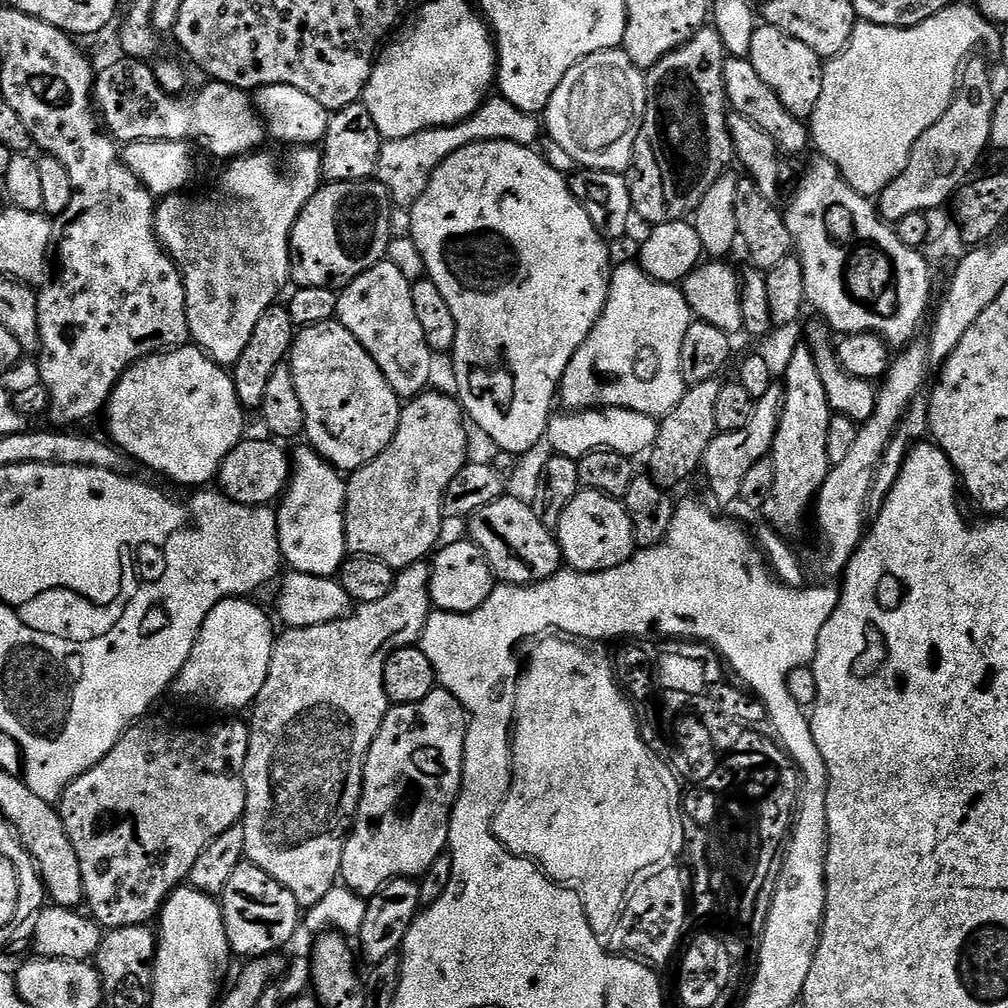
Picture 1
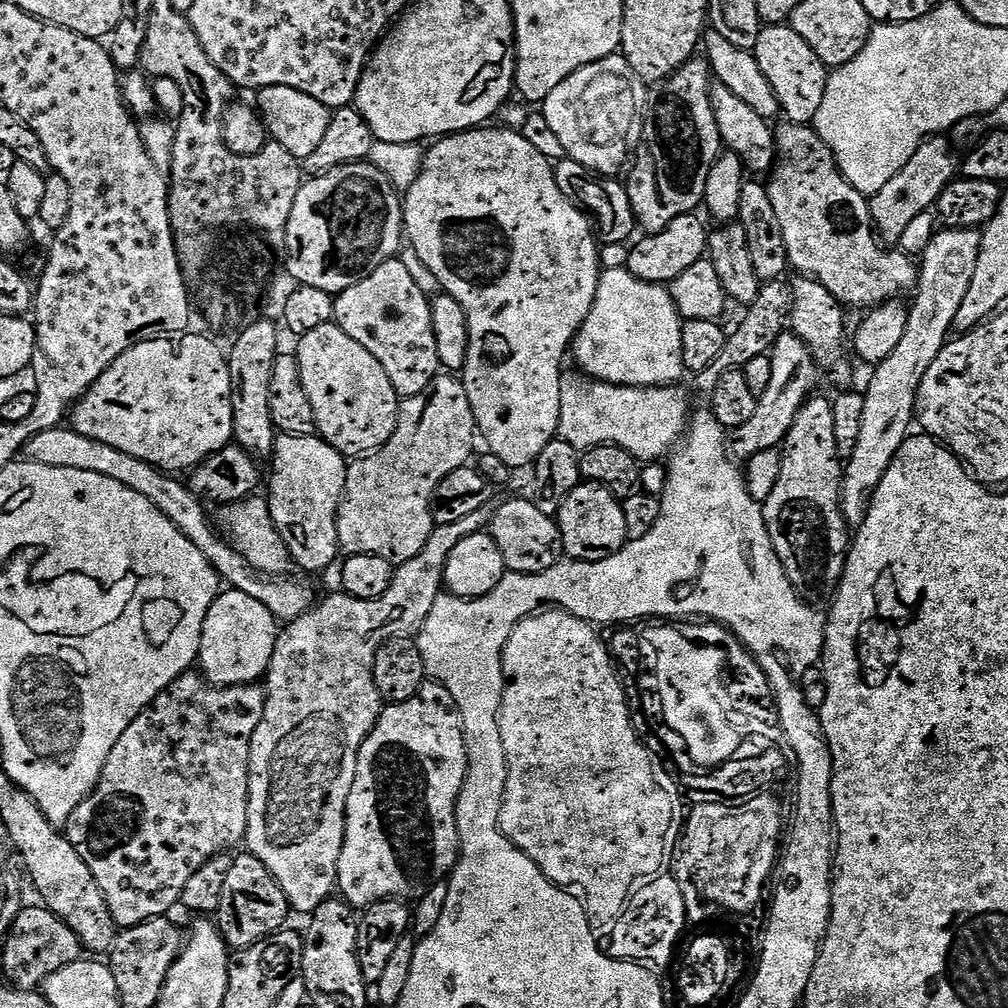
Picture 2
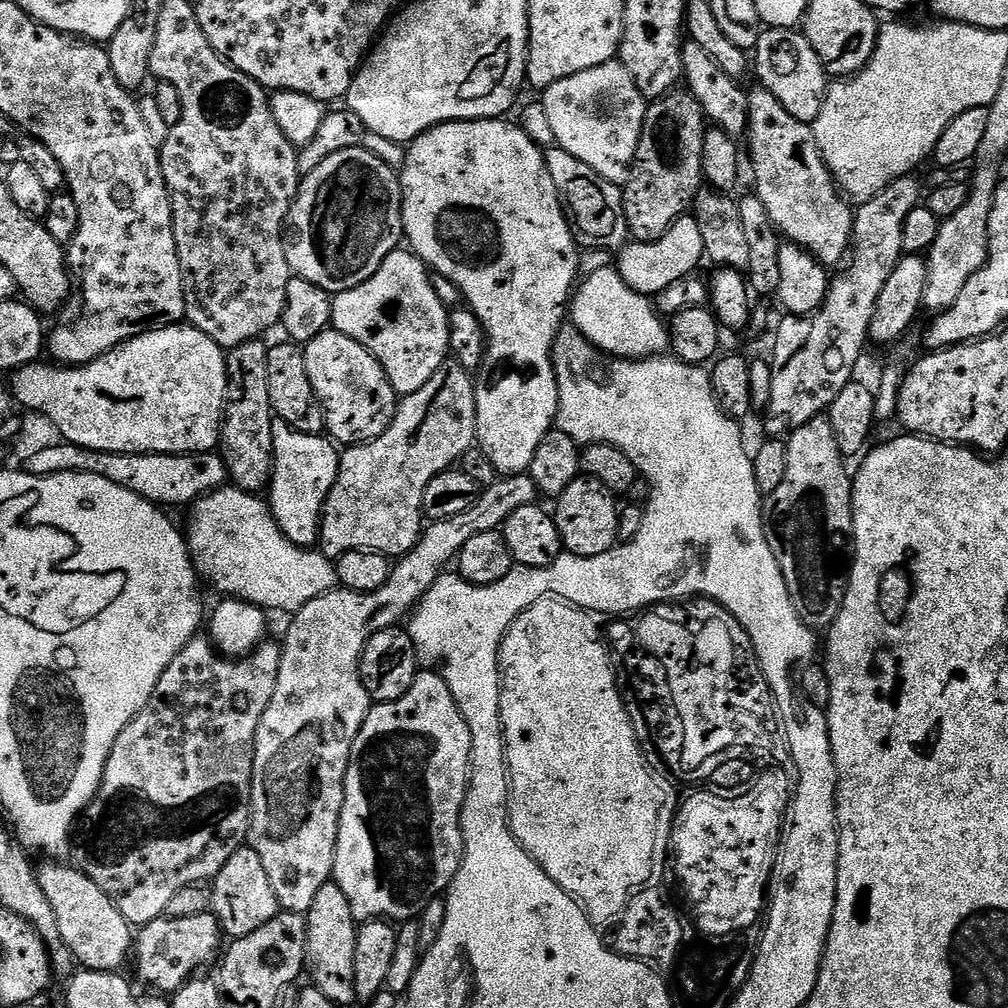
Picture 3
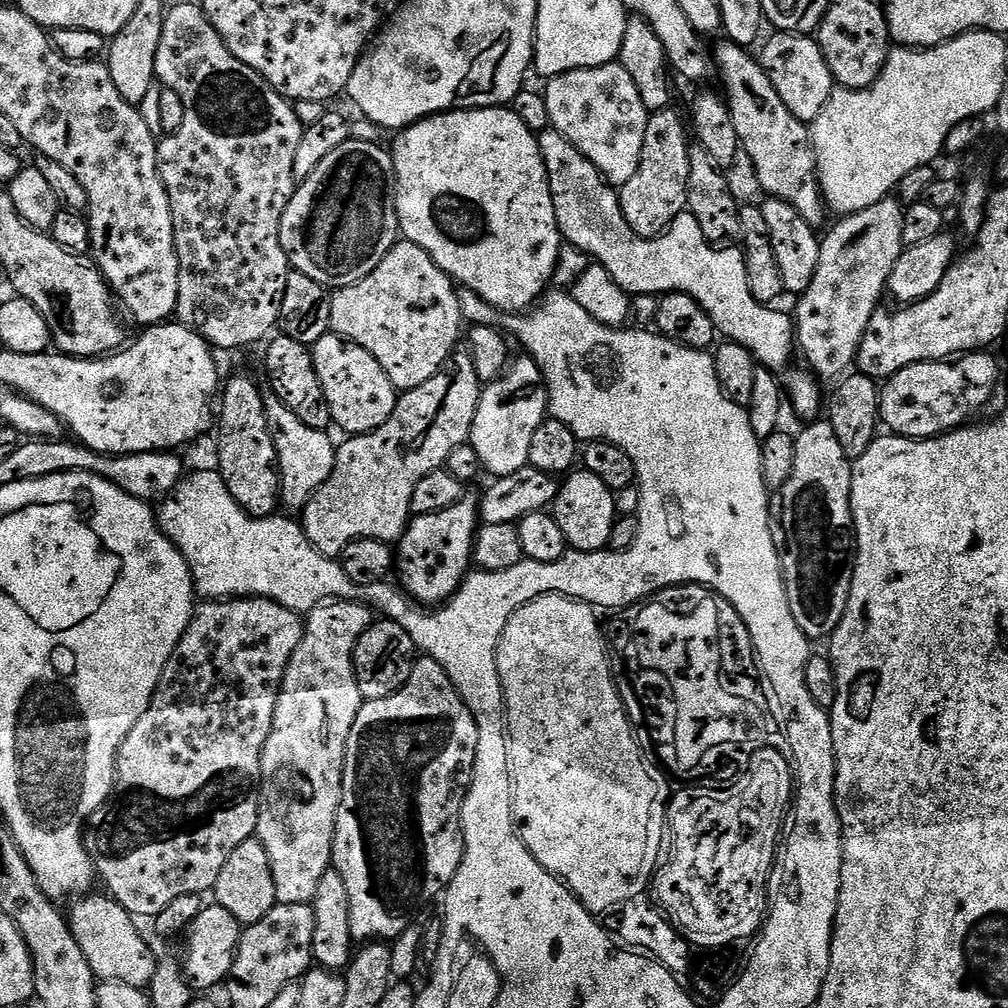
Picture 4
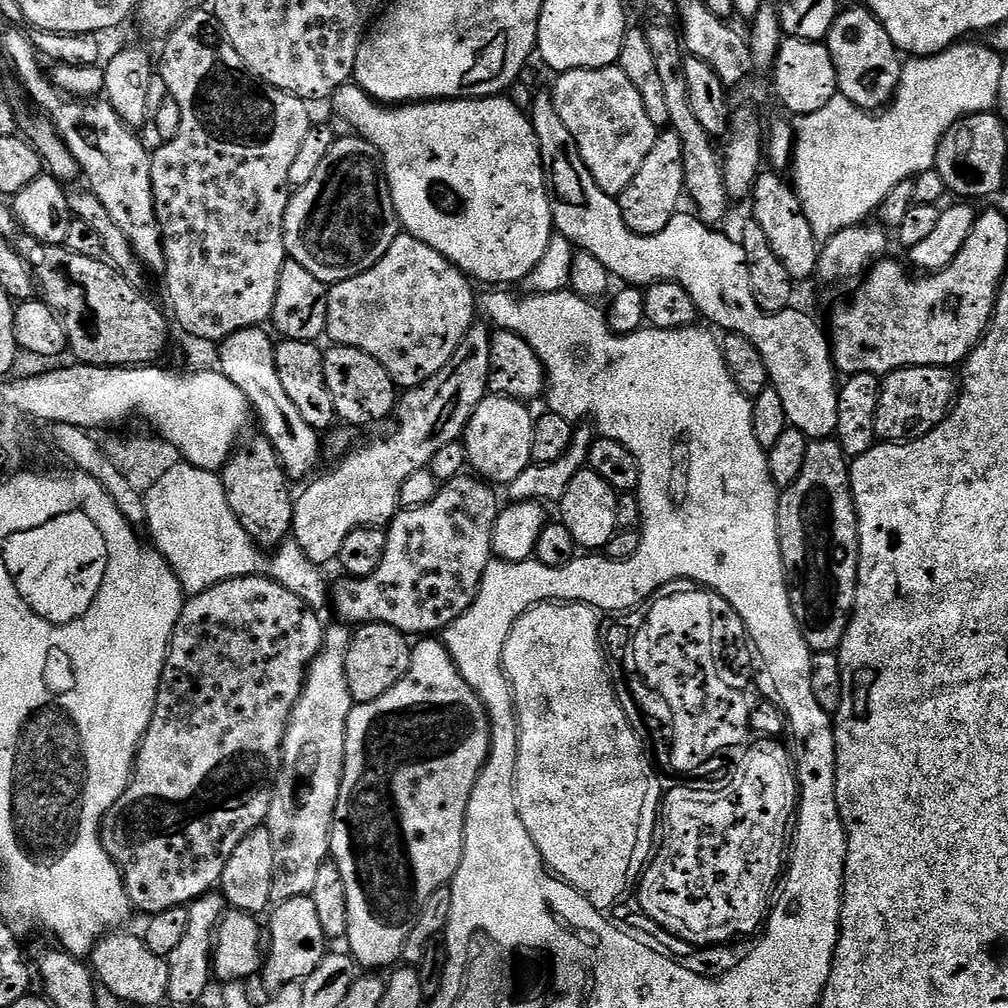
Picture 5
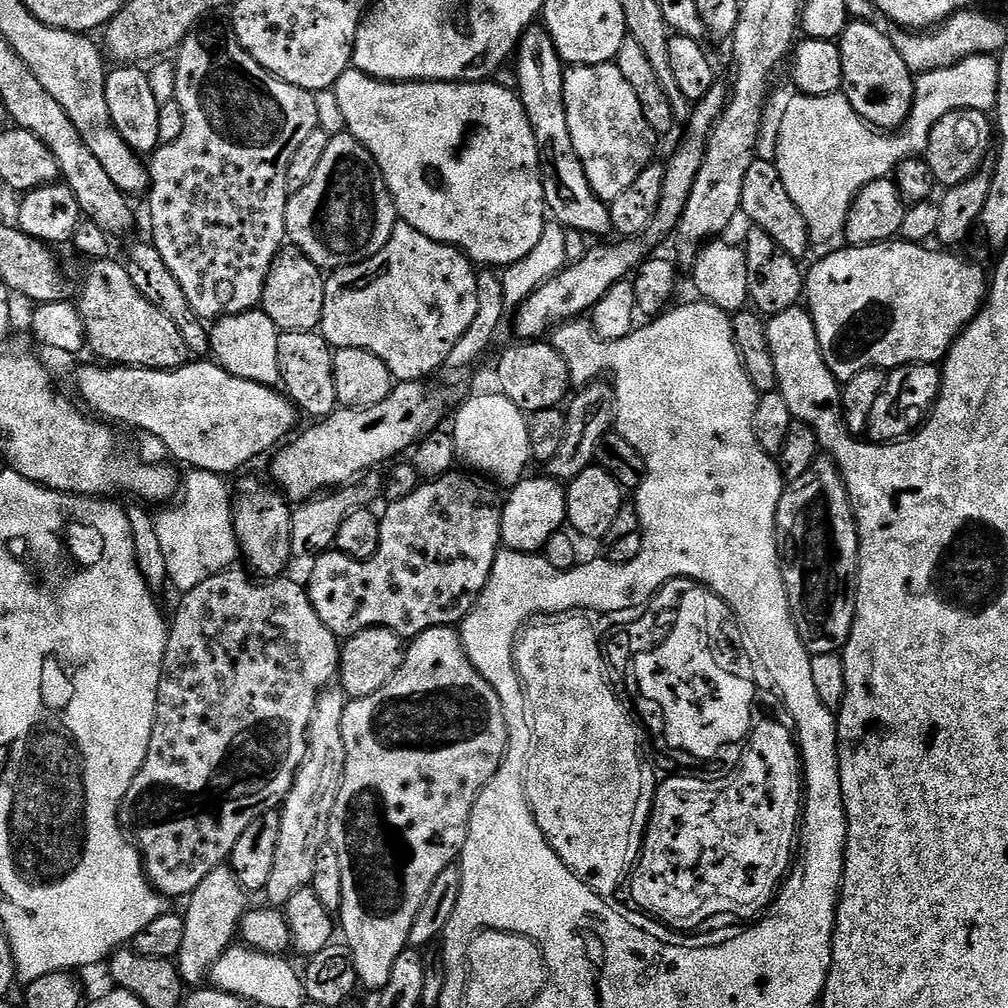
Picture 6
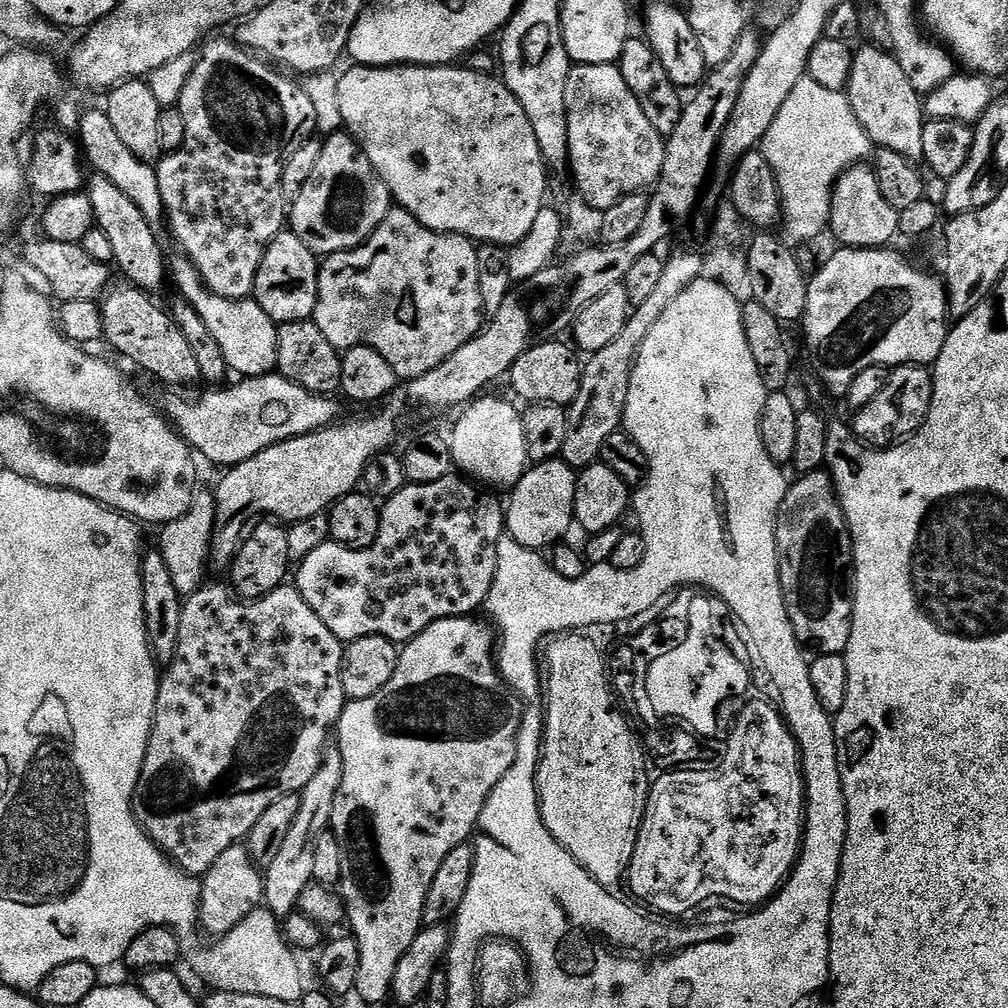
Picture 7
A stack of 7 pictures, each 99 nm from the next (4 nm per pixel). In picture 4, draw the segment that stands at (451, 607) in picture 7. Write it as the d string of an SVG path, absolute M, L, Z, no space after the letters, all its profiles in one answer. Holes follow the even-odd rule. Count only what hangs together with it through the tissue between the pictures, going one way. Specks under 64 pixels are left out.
M472 494L465 495L464 499L450 506L450 510L440 510L438 514L412 516L394 548L394 572L397 577L400 575L399 587L421 606L447 604L470 575L470 569L474 564L474 541L481 524L480 505L477 497L472 497Z

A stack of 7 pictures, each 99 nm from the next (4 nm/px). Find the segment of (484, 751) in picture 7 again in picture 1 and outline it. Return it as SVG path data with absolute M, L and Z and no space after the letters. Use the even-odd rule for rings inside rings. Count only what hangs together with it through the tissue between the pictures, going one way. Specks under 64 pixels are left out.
M437 687L422 702L410 702L389 707L382 726L374 738L364 763L364 785L354 823L344 842L339 879L343 887L371 898L378 889L400 876L423 877L434 858L445 855L448 847L448 827L452 808L460 793L464 743L468 733L468 713L442 687Z

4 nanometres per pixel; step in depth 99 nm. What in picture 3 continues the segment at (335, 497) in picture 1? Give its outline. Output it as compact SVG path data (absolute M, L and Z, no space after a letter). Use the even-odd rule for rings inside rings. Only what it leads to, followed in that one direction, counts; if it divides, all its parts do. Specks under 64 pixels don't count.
M279 418L273 419L272 437L272 482L266 492L266 503L287 540L300 548L315 549L320 539L320 513L338 478L340 452L331 439L302 434Z

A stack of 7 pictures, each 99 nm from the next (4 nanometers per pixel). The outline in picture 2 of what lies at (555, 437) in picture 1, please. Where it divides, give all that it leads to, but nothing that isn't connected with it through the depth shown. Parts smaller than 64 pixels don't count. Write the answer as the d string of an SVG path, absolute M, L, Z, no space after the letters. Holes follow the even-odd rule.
M579 370L571 371L560 377L562 406L558 436L578 450L613 444L641 462L660 462L688 428L688 396L680 386L627 388L595 380Z

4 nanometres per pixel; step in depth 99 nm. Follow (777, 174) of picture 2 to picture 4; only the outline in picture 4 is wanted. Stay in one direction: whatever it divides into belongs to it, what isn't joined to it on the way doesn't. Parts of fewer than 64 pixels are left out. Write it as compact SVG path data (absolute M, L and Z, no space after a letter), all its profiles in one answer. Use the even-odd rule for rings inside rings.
M727 38L721 41L716 54L714 50L714 72L724 83L722 92L728 102L730 118L734 118L734 130L738 130L743 155L748 155L756 180L765 192L763 195L786 202L813 228L823 229L826 205L816 179L816 152L812 149L809 125L786 110L786 102L778 98L774 82L770 82L759 59L753 53L751 56L747 47L733 44Z

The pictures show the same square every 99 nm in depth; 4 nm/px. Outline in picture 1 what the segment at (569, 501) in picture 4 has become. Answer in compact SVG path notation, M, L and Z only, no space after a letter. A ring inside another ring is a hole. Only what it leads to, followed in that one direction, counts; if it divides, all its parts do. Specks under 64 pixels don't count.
M587 490L577 492L576 497L566 506L566 510L562 510L562 518L555 526L554 535L560 544L563 563L573 572L601 572L617 568L637 551L634 530L630 526L630 518L626 514L623 503L601 492Z

